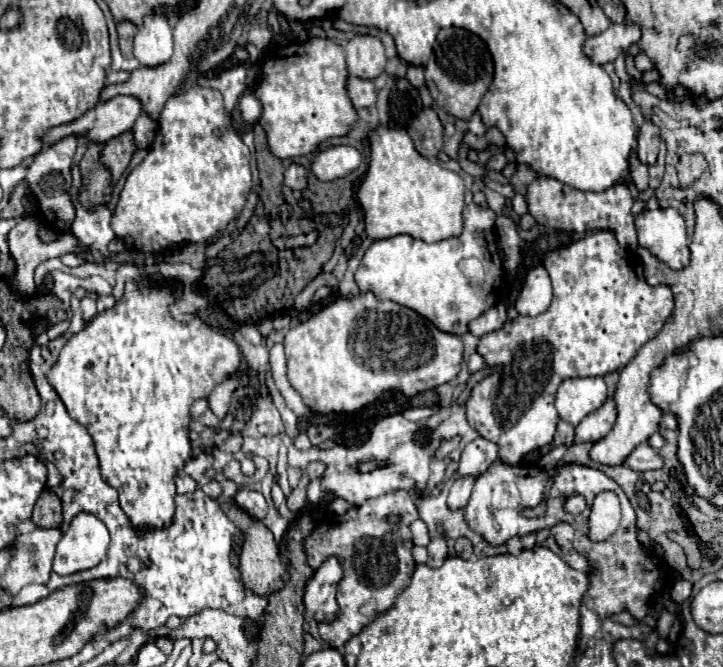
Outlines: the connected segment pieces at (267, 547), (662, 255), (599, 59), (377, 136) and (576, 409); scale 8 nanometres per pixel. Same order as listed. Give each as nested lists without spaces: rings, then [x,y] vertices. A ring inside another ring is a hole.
[[[222,503],[222,507],[224,507],[224,511],[228,511],[228,517],[236,523],[236,527],[244,533],[244,545],[242,545],[242,553],[240,553],[240,565],[238,565],[244,587],[248,587],[248,591],[254,591],[256,595],[268,595],[268,593],[278,591],[284,585],[284,579],[288,577],[288,569],[284,563],[280,563],[278,545],[274,541],[274,535],[262,521],[252,519],[236,503]]]
[[[644,209],[634,219],[638,245],[648,249],[670,269],[684,269],[690,263],[690,239],[684,217],[678,209]]]
[[[610,25],[604,33],[588,37],[584,53],[598,65],[614,61],[618,55],[626,53],[632,45],[638,45],[642,37],[640,25]]]
[[[376,125],[370,133],[370,165],[366,177],[360,181],[356,199],[364,211],[366,233],[370,239],[390,239],[408,233],[426,243],[436,243],[454,237],[462,231],[462,209],[464,209],[464,183],[454,171],[440,167],[438,163],[424,159],[416,149],[406,129],[396,129],[388,125]]]
[[[602,377],[566,379],[556,393],[556,409],[560,419],[578,425],[588,413],[596,411],[608,397]]]

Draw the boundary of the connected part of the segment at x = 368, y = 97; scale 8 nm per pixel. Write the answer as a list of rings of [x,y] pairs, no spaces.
[[[350,77],[346,81],[346,91],[348,91],[348,97],[350,97],[354,109],[366,109],[376,103],[376,93],[374,93],[372,81]]]

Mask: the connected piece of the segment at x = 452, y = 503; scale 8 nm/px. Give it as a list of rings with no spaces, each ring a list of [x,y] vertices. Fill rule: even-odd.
[[[472,475],[460,477],[460,479],[454,481],[454,485],[450,489],[450,495],[448,495],[448,507],[450,509],[462,509],[468,503],[474,481],[476,481],[476,477],[472,477]]]

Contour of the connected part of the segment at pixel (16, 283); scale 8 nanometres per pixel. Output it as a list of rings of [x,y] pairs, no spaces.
[[[24,217],[8,233],[8,247],[16,261],[16,273],[12,277],[12,287],[20,295],[34,295],[34,269],[56,255],[80,251],[80,241],[72,233],[60,235],[58,241],[42,243],[38,237],[38,223],[32,217]]]

